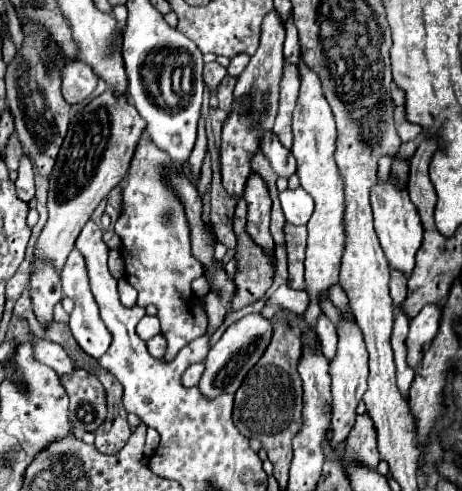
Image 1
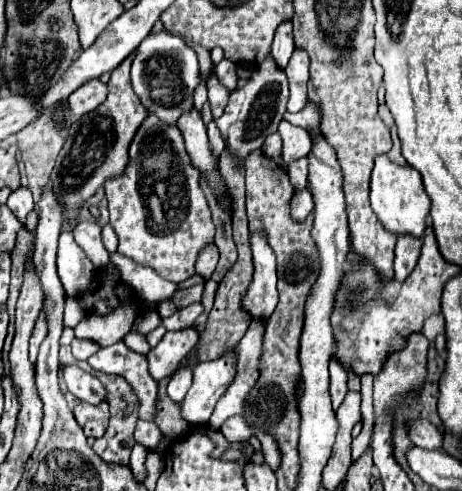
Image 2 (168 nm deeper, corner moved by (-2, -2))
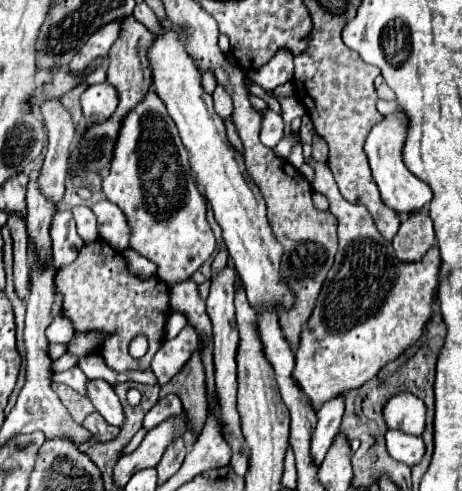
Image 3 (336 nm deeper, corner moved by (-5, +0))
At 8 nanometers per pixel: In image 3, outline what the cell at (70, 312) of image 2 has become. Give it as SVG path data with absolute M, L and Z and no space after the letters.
M56 317L52 321L52 325L46 329L46 339L50 343L60 343L60 345L68 345L70 339L74 335L74 329L72 329L72 323L66 319L66 317Z

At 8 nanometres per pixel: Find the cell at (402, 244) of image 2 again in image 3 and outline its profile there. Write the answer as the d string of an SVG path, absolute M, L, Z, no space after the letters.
M424 209L416 211L416 215L406 215L392 243L398 259L420 261L426 251L434 245L434 229L428 211Z

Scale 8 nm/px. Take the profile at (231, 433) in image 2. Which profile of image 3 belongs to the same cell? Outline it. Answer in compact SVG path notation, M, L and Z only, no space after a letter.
M224 267L220 273L212 277L212 287L210 295L206 299L206 313L212 321L212 331L214 331L214 367L216 367L216 389L220 397L220 407L222 407L222 419L224 427L228 427L228 443L232 445L232 469L236 475L246 475L248 471L248 457L240 455L244 447L244 437L240 431L240 417L236 411L236 349L238 349L238 331L234 323L234 283L238 275L232 267Z

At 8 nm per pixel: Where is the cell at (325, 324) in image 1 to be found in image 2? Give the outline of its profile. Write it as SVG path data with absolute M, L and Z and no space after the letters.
M337 355L331 357L329 371L331 371L331 399L333 399L333 409L337 409L341 405L341 401L343 401L345 393L347 393L347 373L339 365Z

